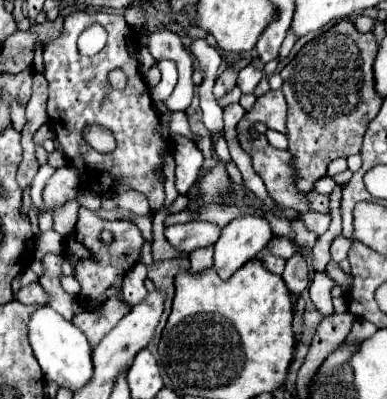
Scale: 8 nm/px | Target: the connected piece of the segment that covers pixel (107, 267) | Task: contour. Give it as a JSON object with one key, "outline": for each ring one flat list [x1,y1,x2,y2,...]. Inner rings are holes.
{"outline":[[80,209,78,213,78,223,74,227,74,231,68,235,66,239,66,251,64,251,64,257,70,259,72,267,74,267,74,275,76,279,80,281,82,285,82,291,80,291,80,301,86,305,86,307,92,307,96,309,90,301,98,295,102,295,114,281,118,275,124,275,126,271,130,271,136,261,138,261,138,255,140,255,140,247,142,247,144,239,138,231,138,227,132,223,132,221,104,221,100,217,96,217,92,211,88,209],[102,229,108,229,114,233,114,243,106,245,98,239,100,231]]}

